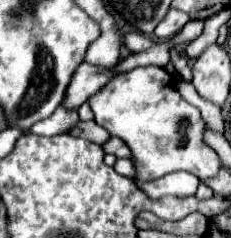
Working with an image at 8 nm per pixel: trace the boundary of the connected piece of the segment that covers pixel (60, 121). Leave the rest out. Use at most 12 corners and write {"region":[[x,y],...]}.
{"region":[[59,107],[49,119],[31,127],[37,135],[67,133],[77,122],[77,110]]}

